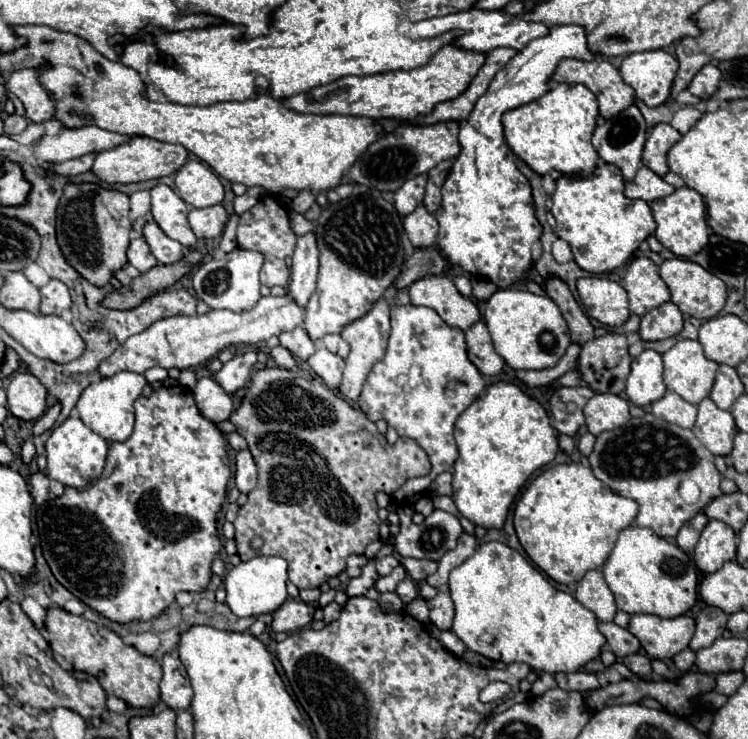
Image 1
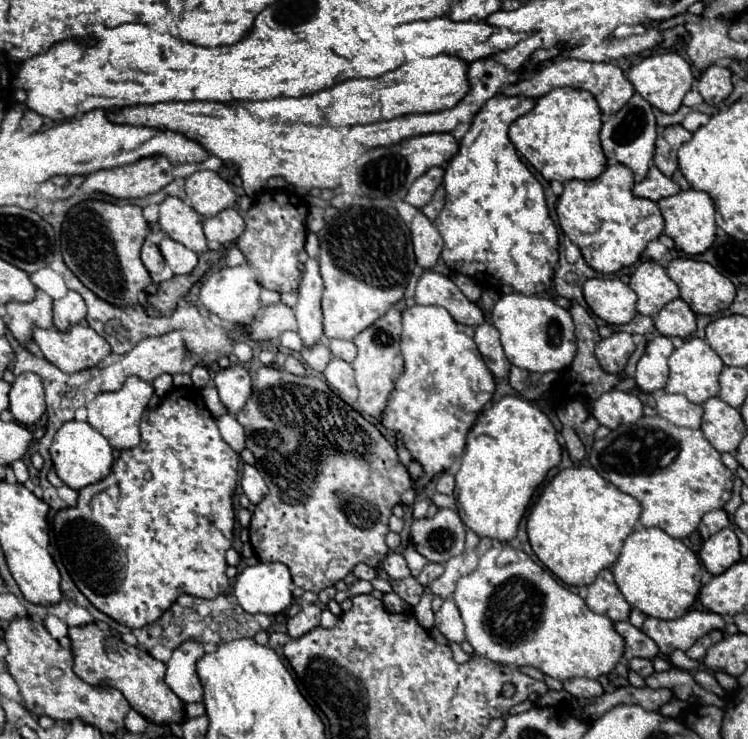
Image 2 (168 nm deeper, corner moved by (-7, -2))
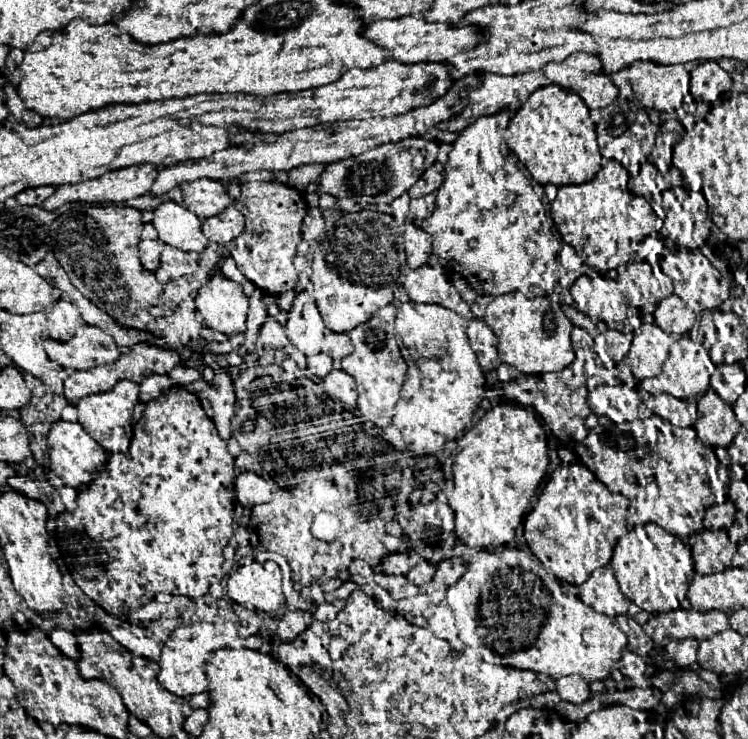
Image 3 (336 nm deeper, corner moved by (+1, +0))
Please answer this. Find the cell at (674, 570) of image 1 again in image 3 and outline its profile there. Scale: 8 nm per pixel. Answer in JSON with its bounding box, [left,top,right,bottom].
[609,524,695,614]

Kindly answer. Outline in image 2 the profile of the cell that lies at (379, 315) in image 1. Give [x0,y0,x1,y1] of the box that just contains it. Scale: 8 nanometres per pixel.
[351,308,403,420]

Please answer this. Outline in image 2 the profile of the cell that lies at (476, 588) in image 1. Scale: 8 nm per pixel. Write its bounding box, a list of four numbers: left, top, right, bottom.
[453,542,625,680]

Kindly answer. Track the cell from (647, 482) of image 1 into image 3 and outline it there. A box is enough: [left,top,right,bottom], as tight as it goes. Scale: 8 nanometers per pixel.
[579,416,730,536]

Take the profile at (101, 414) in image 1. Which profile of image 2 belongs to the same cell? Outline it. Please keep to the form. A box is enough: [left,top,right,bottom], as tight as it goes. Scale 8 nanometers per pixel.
[87,376,153,450]

